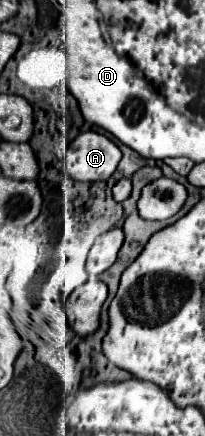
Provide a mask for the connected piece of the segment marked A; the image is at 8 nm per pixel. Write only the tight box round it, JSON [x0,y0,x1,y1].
[64,132,120,182]

